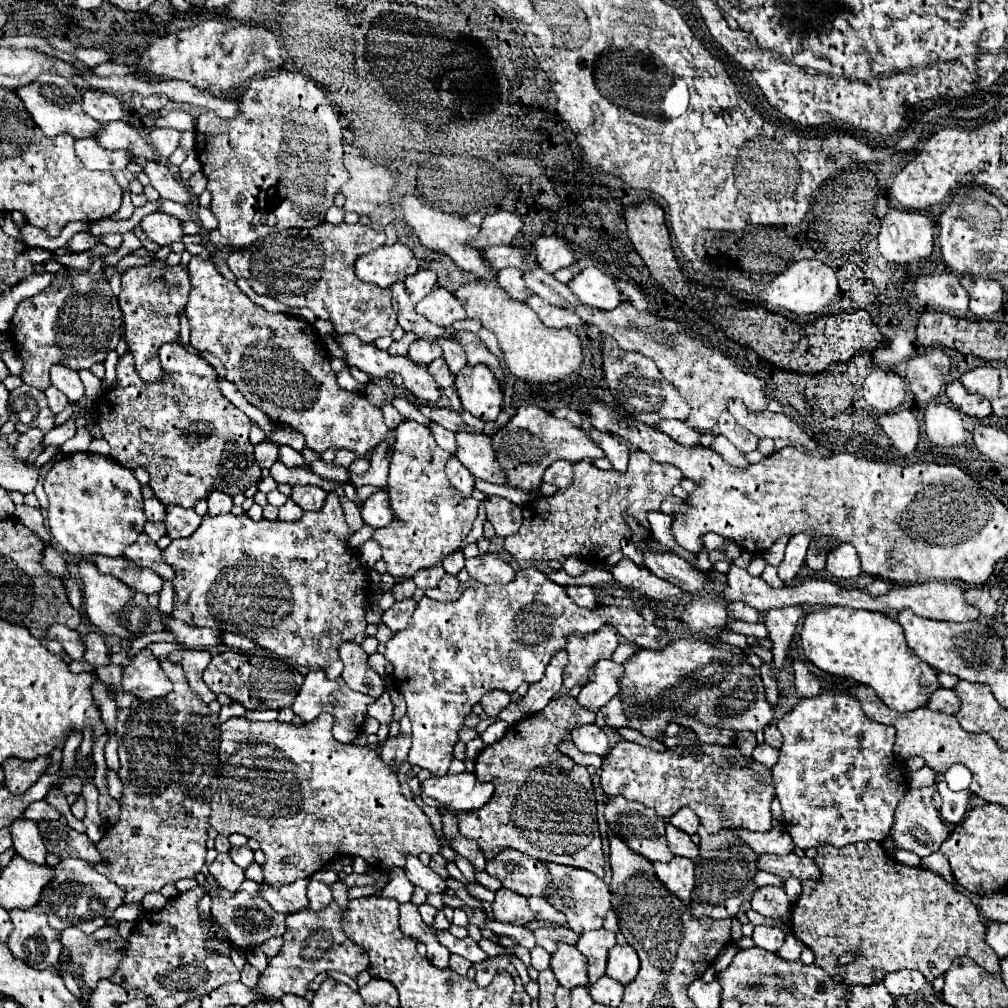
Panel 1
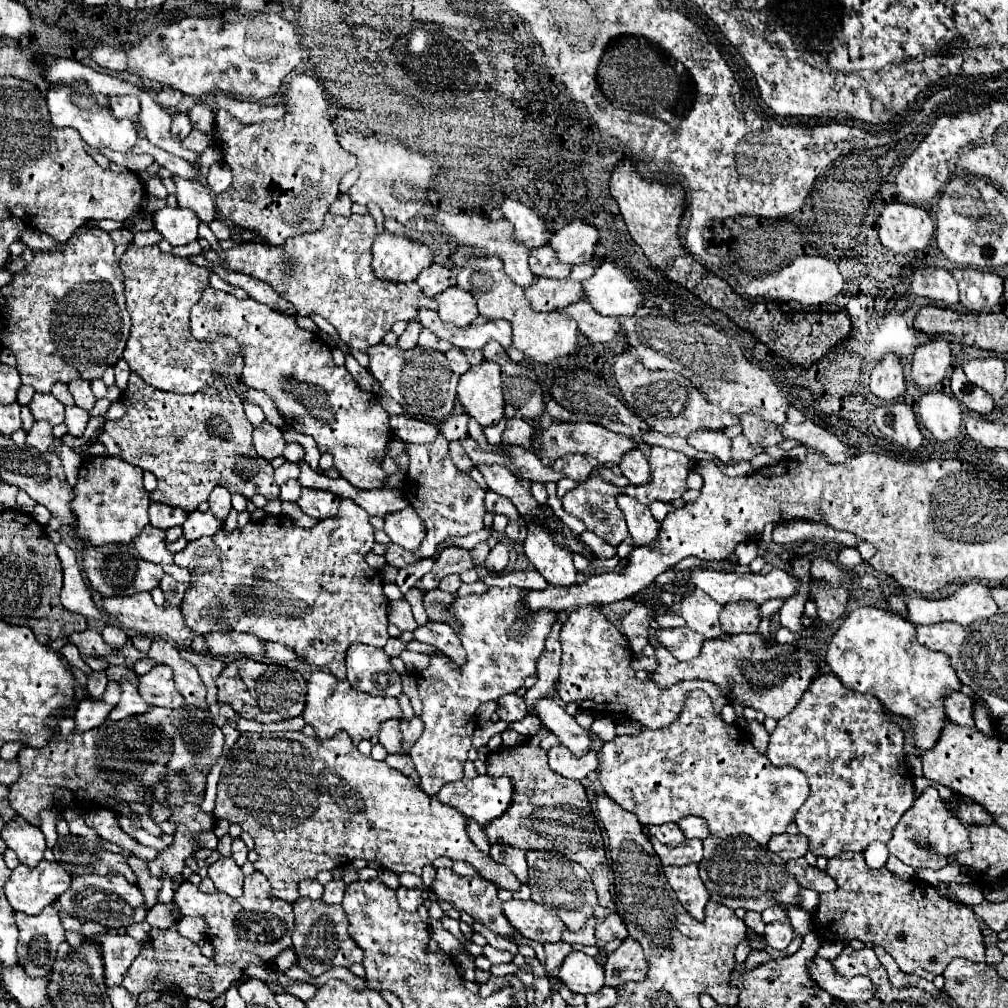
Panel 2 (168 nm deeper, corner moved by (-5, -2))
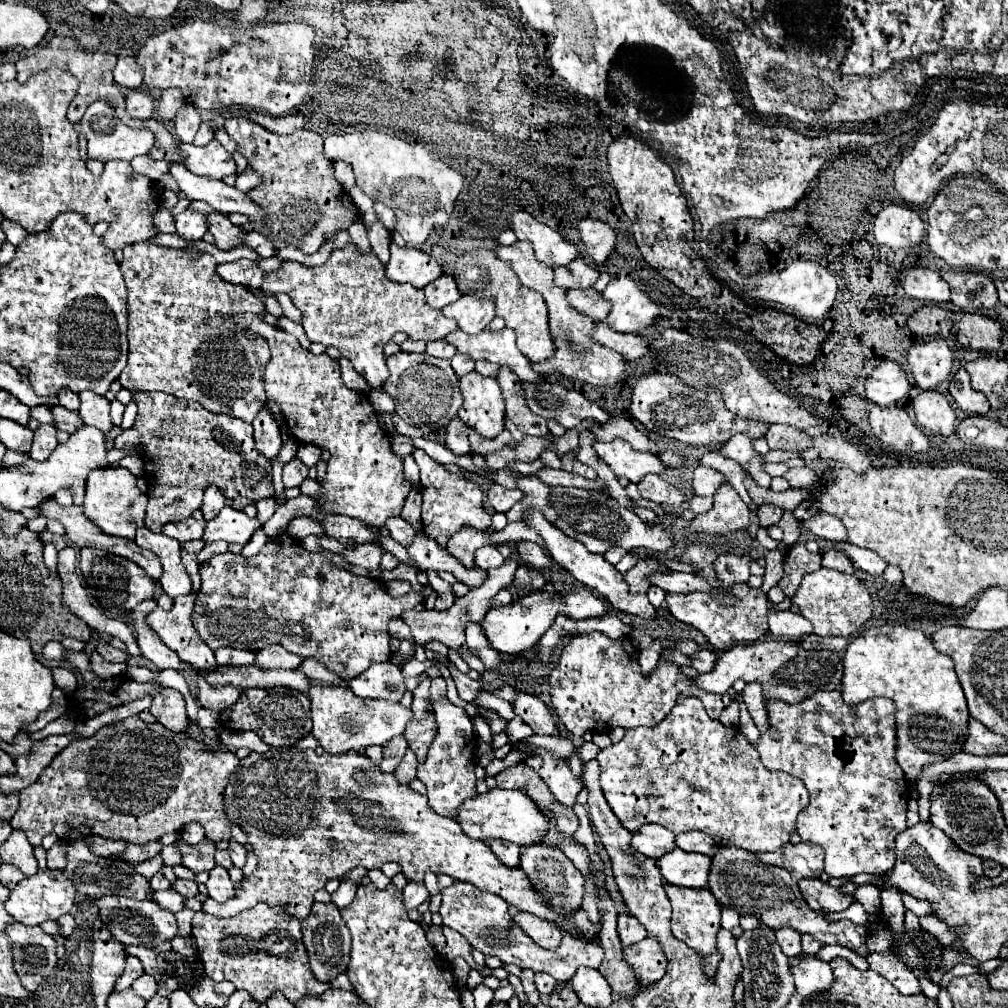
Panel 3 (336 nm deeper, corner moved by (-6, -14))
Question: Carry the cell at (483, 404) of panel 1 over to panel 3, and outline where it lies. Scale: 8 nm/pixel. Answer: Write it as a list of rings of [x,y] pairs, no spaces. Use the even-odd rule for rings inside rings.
[[[471,371],[461,377],[461,393],[463,405],[459,407],[459,417],[465,425],[483,437],[497,437],[505,421],[505,403],[497,379]]]

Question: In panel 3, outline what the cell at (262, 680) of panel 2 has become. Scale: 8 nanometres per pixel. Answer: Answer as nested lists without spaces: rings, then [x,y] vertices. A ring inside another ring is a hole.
[[[245,689],[239,701],[221,711],[221,727],[229,731],[253,731],[269,747],[293,747],[311,733],[309,697],[295,689]]]

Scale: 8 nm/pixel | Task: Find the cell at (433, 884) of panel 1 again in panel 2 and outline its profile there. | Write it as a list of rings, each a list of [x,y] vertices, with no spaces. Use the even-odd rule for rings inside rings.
[[[438,869],[436,871],[436,877],[434,877],[434,883],[432,883],[432,893],[438,895],[440,899],[444,901],[450,901],[454,905],[454,909],[458,911],[466,911],[468,915],[472,915],[474,919],[482,921],[486,927],[490,927],[494,933],[500,933],[504,937],[510,937],[514,933],[514,927],[510,927],[508,919],[504,917],[502,909],[500,909],[500,899],[496,897],[498,889],[484,881],[484,879],[466,879],[466,877],[460,877],[456,875],[452,869]]]

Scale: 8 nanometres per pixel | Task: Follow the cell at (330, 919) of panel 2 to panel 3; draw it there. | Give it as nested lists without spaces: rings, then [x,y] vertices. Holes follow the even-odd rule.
[[[315,903],[309,917],[303,919],[301,925],[303,925],[303,939],[309,953],[313,975],[323,983],[331,983],[337,977],[337,973],[347,971],[349,949],[351,949],[351,935],[339,915],[339,909],[333,903]]]

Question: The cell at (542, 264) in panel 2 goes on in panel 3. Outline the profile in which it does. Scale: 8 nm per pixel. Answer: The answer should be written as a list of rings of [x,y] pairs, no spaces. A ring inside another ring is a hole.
[[[577,257],[565,267],[553,267],[555,269],[555,285],[565,289],[587,289],[593,287],[599,279],[601,271],[597,267],[591,267],[585,259]]]

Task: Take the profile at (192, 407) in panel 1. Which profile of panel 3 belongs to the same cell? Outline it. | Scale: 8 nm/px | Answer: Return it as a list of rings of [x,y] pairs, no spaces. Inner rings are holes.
[[[135,393],[133,399],[139,405],[137,421],[131,429],[123,431],[115,439],[115,447],[117,449],[135,449],[137,445],[145,447],[139,455],[143,455],[145,477],[149,483],[147,489],[149,505],[145,511],[145,527],[149,531],[161,533],[161,527],[165,527],[167,523],[177,523],[181,519],[187,519],[195,509],[199,509],[203,501],[205,483],[215,483],[217,487],[221,487],[221,493],[227,499],[237,499],[241,495],[253,501],[261,501],[265,497],[275,495],[271,481],[271,461],[259,455],[259,451],[255,451],[251,423],[243,423],[241,419],[231,415],[205,411],[199,403],[175,399],[165,393]]]

